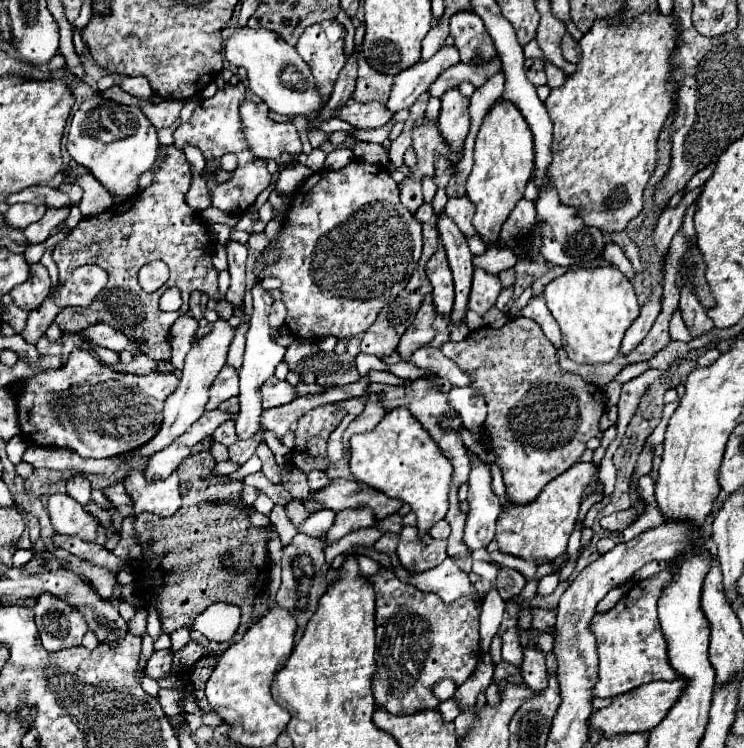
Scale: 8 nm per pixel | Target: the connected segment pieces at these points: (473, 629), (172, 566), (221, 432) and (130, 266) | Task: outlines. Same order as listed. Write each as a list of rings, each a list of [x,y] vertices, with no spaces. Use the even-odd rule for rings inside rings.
[[[380,569],[380,573],[370,577],[370,581],[376,591],[376,675],[372,681],[376,705],[394,715],[438,707],[440,701],[434,697],[432,685],[442,677],[450,677],[456,685],[462,685],[478,663],[480,605],[476,605],[472,597],[460,597],[460,601],[444,603],[434,593],[424,593],[412,585],[402,583],[390,569]]]
[[[210,451],[188,457],[178,467],[182,491],[180,511],[166,519],[152,513],[142,513],[140,517],[136,517],[136,535],[140,541],[144,541],[144,535],[150,535],[150,539],[154,541],[154,549],[172,549],[162,557],[150,555],[146,561],[134,565],[134,575],[140,585],[144,585],[140,593],[142,607],[146,609],[150,603],[154,603],[156,611],[160,613],[164,633],[170,635],[172,631],[186,627],[192,641],[202,643],[206,651],[222,651],[226,649],[226,643],[208,641],[202,633],[190,629],[190,621],[194,621],[210,603],[224,601],[238,605],[242,611],[241,623],[231,643],[240,641],[246,629],[254,623],[254,599],[258,595],[258,587],[262,587],[262,581],[266,581],[266,575],[270,571],[266,549],[268,535],[252,527],[246,515],[246,503],[238,497],[244,481],[228,483],[226,477],[210,477],[214,465],[216,461],[212,459]],[[208,497],[220,497],[220,503],[212,505],[208,503]],[[226,553],[234,563],[240,563],[236,575],[228,575],[222,565]]]
[[[234,421],[222,423],[222,425],[216,429],[216,433],[214,433],[212,437],[214,437],[216,443],[224,443],[224,445],[236,443],[236,441],[238,441],[238,435],[236,435],[236,431],[234,431]]]
[[[162,147],[152,169],[158,171],[154,173],[154,181],[148,189],[128,197],[124,201],[126,205],[118,203],[100,215],[82,219],[78,227],[72,229],[72,233],[56,245],[54,261],[60,269],[60,279],[66,281],[76,267],[94,263],[106,269],[108,283],[90,307],[68,307],[54,321],[68,335],[74,335],[94,323],[108,323],[126,337],[142,341],[144,355],[152,361],[168,361],[172,357],[168,331],[180,315],[188,313],[190,293],[208,293],[210,299],[220,299],[220,293],[218,271],[212,265],[212,243],[208,239],[208,225],[200,225],[198,213],[184,203],[184,195],[192,183],[192,167],[188,159],[184,157],[182,149]],[[152,259],[162,259],[170,267],[170,279],[156,293],[146,293],[138,285],[138,271]],[[168,287],[178,287],[184,299],[180,311],[176,313],[164,313],[158,307],[160,295]]]

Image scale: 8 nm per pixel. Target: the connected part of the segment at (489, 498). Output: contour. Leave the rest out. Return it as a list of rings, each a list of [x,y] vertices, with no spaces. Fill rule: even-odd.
[[[480,461],[470,469],[468,477],[468,521],[464,529],[464,543],[474,551],[486,547],[496,533],[496,519],[500,515],[500,501],[492,491],[490,465]]]

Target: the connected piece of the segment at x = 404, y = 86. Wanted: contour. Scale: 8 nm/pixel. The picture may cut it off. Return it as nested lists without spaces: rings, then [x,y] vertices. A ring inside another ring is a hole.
[[[444,45],[440,51],[436,51],[432,59],[420,61],[412,69],[398,73],[394,77],[386,109],[390,113],[396,113],[400,109],[410,109],[414,101],[436,81],[436,77],[456,63],[460,63],[458,49]]]

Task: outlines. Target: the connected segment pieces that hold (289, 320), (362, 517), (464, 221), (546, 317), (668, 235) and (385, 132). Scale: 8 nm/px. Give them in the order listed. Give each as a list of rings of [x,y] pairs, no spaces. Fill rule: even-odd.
[[[354,159],[352,163],[348,163],[344,169],[338,171],[316,171],[312,173],[302,187],[292,195],[292,203],[286,215],[286,225],[282,229],[282,237],[280,237],[280,245],[282,245],[282,259],[274,265],[270,265],[268,269],[264,269],[264,277],[278,277],[282,281],[282,303],[288,309],[288,317],[286,317],[286,327],[294,337],[300,339],[322,339],[328,335],[334,335],[338,339],[346,339],[346,337],[356,337],[360,333],[364,333],[378,317],[378,311],[390,301],[390,297],[396,297],[398,291],[402,291],[408,283],[408,279],[412,277],[418,259],[420,259],[420,251],[422,251],[422,225],[414,219],[414,213],[408,211],[402,203],[400,203],[400,193],[398,193],[398,183],[390,177],[388,169],[382,165],[370,165],[366,161]]]
[[[358,507],[358,509],[338,511],[332,527],[326,533],[326,543],[334,543],[352,531],[358,531],[364,527],[374,527],[374,523],[376,523],[376,517],[370,513],[370,509]]]
[[[468,197],[448,199],[444,213],[448,213],[448,217],[460,227],[460,231],[462,231],[464,235],[476,235],[476,231],[474,231],[474,227],[472,227],[474,205],[468,201]]]
[[[540,293],[538,297],[532,297],[528,301],[526,307],[520,309],[520,315],[528,317],[528,319],[534,319],[544,335],[550,339],[550,343],[556,347],[556,349],[562,349],[562,337],[560,337],[560,327],[556,325],[556,319],[550,315],[548,307],[546,307],[546,301],[544,301],[544,293]]]
[[[700,187],[688,191],[688,193],[682,197],[682,201],[678,203],[678,207],[674,207],[674,209],[668,207],[668,209],[660,215],[658,227],[656,227],[656,231],[654,231],[654,239],[656,239],[656,247],[660,249],[662,255],[664,255],[664,251],[668,251],[672,237],[674,237],[676,231],[682,227],[682,221],[684,221],[684,215],[686,215],[688,207],[700,197],[700,193],[702,193]]]
[[[384,125],[380,129],[370,129],[370,131],[350,131],[350,135],[358,141],[368,141],[368,143],[382,143],[384,139],[388,139],[390,131],[392,131],[392,125]]]

